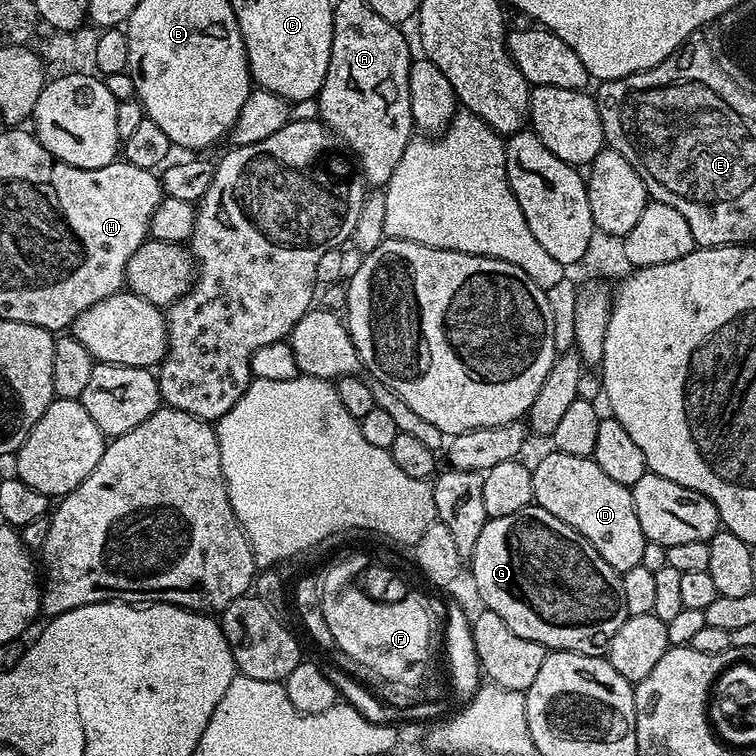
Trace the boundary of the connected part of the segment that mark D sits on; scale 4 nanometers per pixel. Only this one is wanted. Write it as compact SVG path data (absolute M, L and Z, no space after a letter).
M548 450L532 468L532 499L535 507L550 510L554 518L562 518L566 526L582 534L615 572L634 570L642 562L646 541L638 514L634 514L632 490L609 478L591 456Z

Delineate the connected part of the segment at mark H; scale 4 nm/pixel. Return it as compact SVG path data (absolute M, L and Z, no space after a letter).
M55 160L52 168L48 168L48 180L56 184L56 193L60 192L60 200L64 200L64 209L60 211L63 221L70 227L81 246L88 244L88 264L84 264L76 275L60 284L60 288L80 288L84 280L92 284L104 284L104 288L121 291L125 287L124 275L130 258L134 258L134 250L149 239L148 227L154 210L162 199L162 180L153 170L143 169L127 162L113 162L97 168L79 168L70 166L61 160Z

